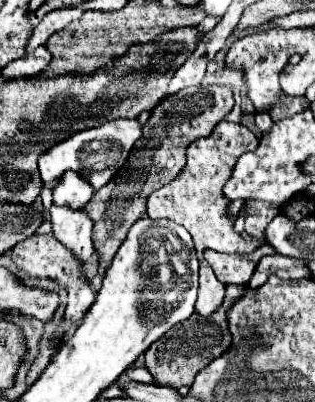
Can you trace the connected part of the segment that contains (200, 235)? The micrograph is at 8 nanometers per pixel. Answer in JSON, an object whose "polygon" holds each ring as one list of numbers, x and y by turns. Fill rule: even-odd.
{"polygon":[[220,121,214,127,212,135,200,137,188,147,188,155,186,155,188,161,186,161,184,169,180,171,180,175,174,181,170,181,168,185,164,185,162,189,154,191,146,201,148,217,158,215,156,219,160,219,160,217,172,219,174,223,186,227,194,239,194,247,196,247,198,259,200,259,200,287,198,287,196,313,202,317,208,317,210,313,214,313,220,307,220,303,224,299,224,289,226,289,226,285,218,283,216,275,206,265,202,251,214,249,214,251,226,251,226,253,250,253,256,247,266,244,264,231,268,223,280,212,265,201,245,201,247,210,244,230,252,237,252,241,242,241,242,237,238,237,238,233,234,231,232,219,228,217,230,201,224,197,224,191,222,191,224,183,222,181,230,179,238,157,246,151,252,151,256,145,258,145,258,137,252,131,248,131,244,125],[260,222,263,222,261,224,264,227,257,228]]}

